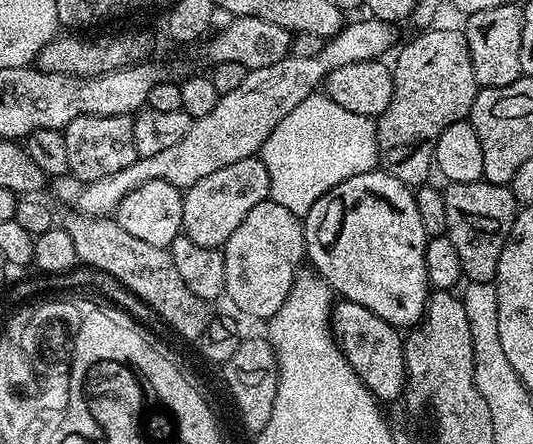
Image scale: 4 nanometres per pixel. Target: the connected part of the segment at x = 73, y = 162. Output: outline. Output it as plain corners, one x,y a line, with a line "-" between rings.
80,115
80,119
72,119
64,130
64,143
68,150
69,176
75,177
81,183
89,183
96,179
104,179
106,175
116,175
116,171
124,171
139,156
136,151
136,142
132,140
133,116
122,115

